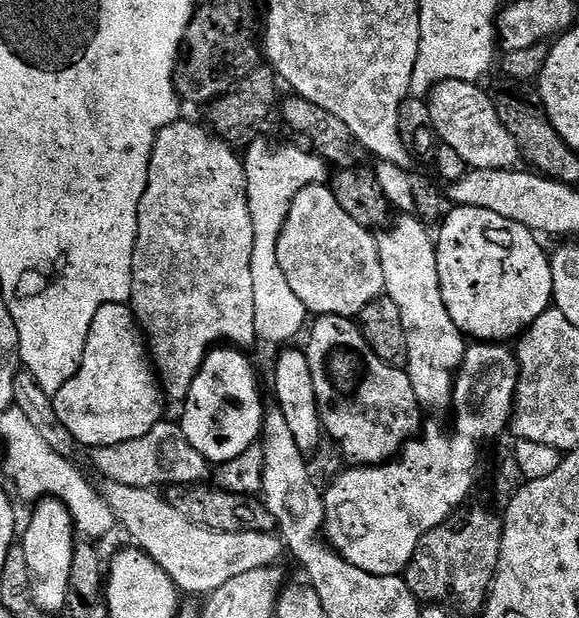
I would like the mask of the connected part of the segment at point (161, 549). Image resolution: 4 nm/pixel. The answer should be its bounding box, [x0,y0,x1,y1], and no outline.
[102,481,286,595]

